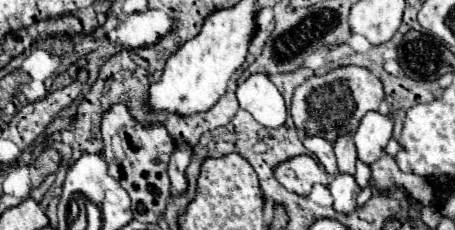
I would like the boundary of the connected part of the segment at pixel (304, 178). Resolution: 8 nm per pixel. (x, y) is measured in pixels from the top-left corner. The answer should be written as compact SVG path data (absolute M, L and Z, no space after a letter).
M300 154L300 156L288 158L286 162L280 162L274 168L274 176L286 190L292 190L302 196L306 196L314 184L330 182L328 174L308 154Z

